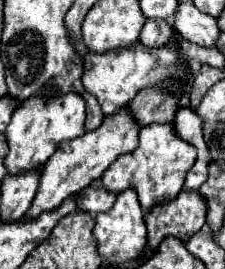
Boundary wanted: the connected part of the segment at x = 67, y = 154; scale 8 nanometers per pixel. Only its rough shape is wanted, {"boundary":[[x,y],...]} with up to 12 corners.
{"boundary":[[121,111],[69,143],[41,169],[25,217],[89,187],[139,129]]}

